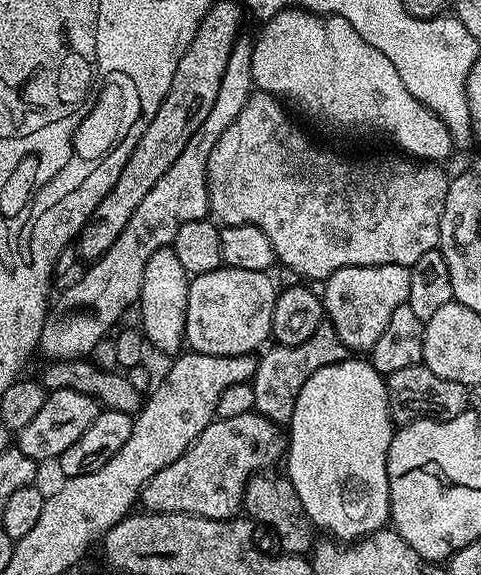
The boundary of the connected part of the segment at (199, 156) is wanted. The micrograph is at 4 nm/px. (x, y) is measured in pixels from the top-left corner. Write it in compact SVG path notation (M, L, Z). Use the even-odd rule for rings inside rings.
M245 37L238 38L231 49L231 57L227 57L227 69L219 85L219 97L215 97L215 105L211 105L207 121L195 129L183 153L175 157L175 165L171 165L171 169L167 169L167 173L155 181L155 189L151 189L151 193L139 201L139 209L131 213L131 221L127 221L127 229L119 233L115 245L111 245L111 249L107 249L107 253L103 253L92 265L86 266L89 268L78 283L71 284L58 299L56 296L52 300L37 342L46 360L85 359L92 356L95 345L99 345L99 341L118 326L116 323L120 321L121 314L140 300L143 269L147 269L151 253L170 246L184 222L199 221L210 214L207 161L211 157L211 149L215 149L227 125L239 117L254 90L252 52L252 42L248 38L245 40Z

